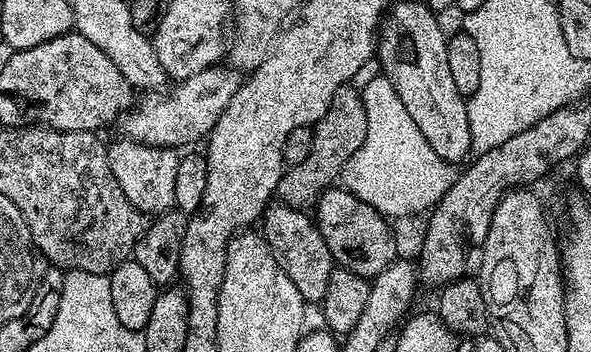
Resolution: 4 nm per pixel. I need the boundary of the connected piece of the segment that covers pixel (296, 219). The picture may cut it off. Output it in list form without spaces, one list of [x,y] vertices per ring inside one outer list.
[[[282,204],[268,205],[261,219],[261,235],[267,247],[273,252],[277,264],[293,280],[293,288],[301,292],[304,303],[322,303],[325,292],[329,288],[329,276],[337,269],[337,263],[331,257],[329,244],[321,236],[319,227],[315,225],[310,213]]]

